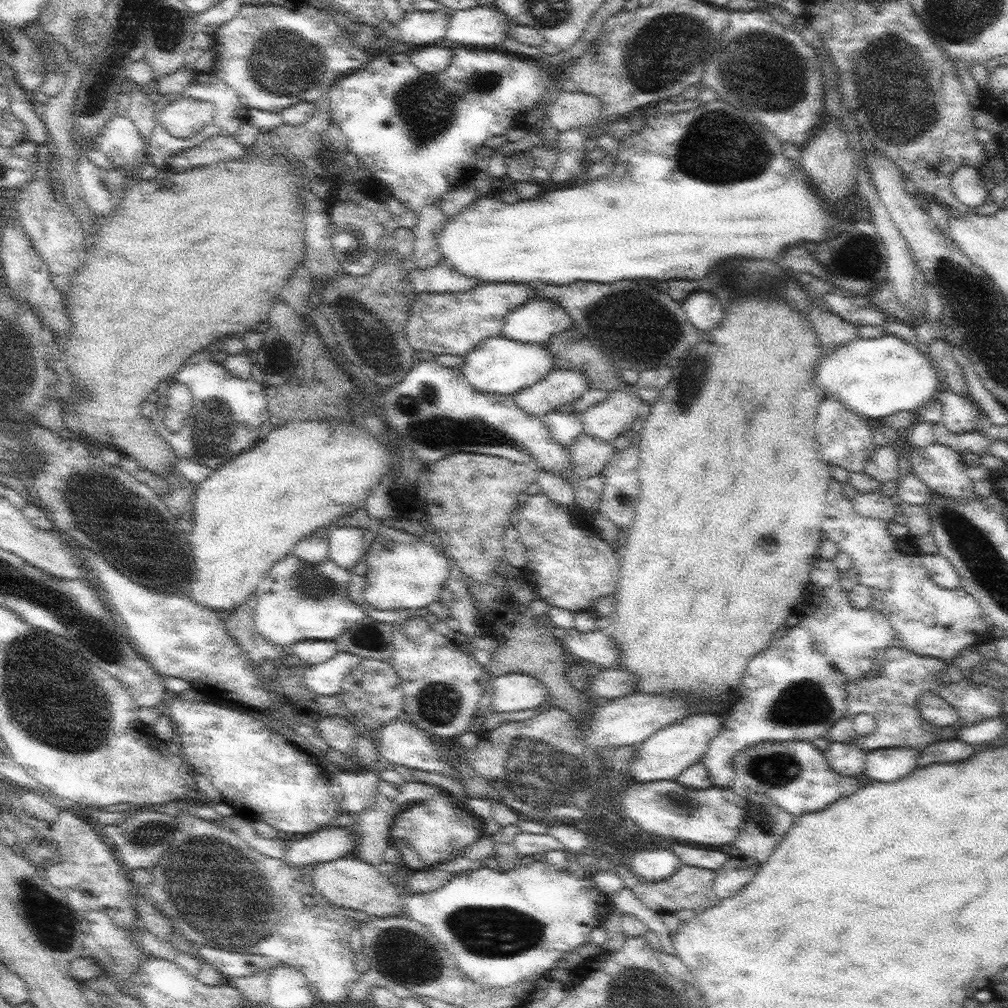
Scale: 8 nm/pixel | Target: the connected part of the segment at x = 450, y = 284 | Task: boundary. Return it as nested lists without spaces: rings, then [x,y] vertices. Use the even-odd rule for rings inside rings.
[[[442,258],[433,267],[412,269],[408,278],[412,281],[418,295],[422,293],[466,292],[485,283],[476,277],[463,275]]]

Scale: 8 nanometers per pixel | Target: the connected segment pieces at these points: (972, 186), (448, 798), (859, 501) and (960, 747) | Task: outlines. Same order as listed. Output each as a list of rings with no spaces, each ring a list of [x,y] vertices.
[[[962,165],[952,175],[951,187],[956,198],[965,206],[976,208],[986,204],[989,190],[984,186],[984,179],[972,165]]]
[[[438,787],[441,790],[441,796],[438,798],[425,798],[420,803],[410,805],[395,816],[391,832],[390,842],[400,854],[402,854],[402,864],[411,868],[413,872],[426,870],[435,867],[437,864],[450,862],[454,858],[463,856],[463,848],[476,842],[480,836],[484,836],[485,820],[475,816],[470,809],[469,803],[458,802],[446,789]]]
[[[848,479],[841,485],[845,495],[853,502],[855,511],[860,516],[879,518],[891,522],[899,514],[898,507],[901,500],[896,494],[889,498],[879,493],[879,491],[859,493]]]
[[[940,739],[935,743],[929,744],[924,750],[924,754],[918,760],[920,766],[930,766],[932,762],[940,764],[959,763],[976,754],[973,745],[968,744],[961,739]]]

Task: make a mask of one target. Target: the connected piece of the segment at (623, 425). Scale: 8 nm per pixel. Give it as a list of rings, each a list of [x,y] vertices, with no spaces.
[[[627,388],[609,391],[606,399],[581,414],[585,422],[583,432],[613,442],[625,432],[636,430],[634,422],[641,417],[642,401],[639,396],[629,394]]]

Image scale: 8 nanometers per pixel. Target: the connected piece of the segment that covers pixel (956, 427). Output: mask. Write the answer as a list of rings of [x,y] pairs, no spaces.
[[[942,389],[938,399],[943,404],[942,422],[954,434],[964,434],[977,430],[979,406],[972,397]]]

